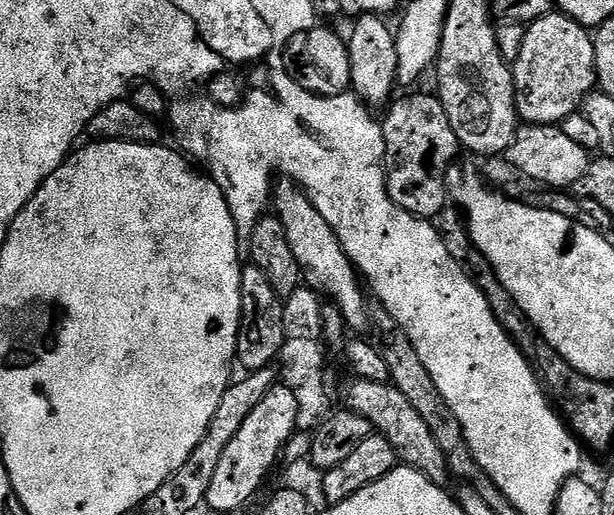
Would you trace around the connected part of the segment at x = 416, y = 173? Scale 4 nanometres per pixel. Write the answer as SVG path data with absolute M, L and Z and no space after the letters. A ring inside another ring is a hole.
M420 92L417 96L393 99L384 114L382 167L388 197L411 216L433 218L446 207L450 188L447 183L444 185L444 179L448 176L448 167L451 166L456 151L460 152L462 148L446 116L446 110L436 94L427 96L426 93Z

